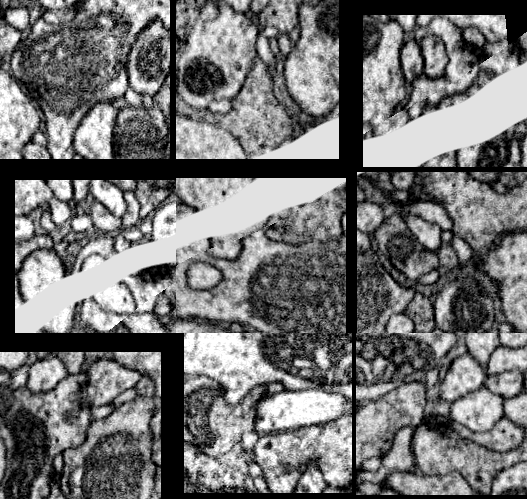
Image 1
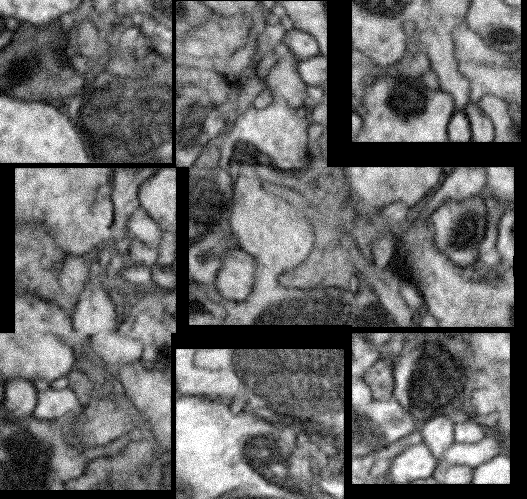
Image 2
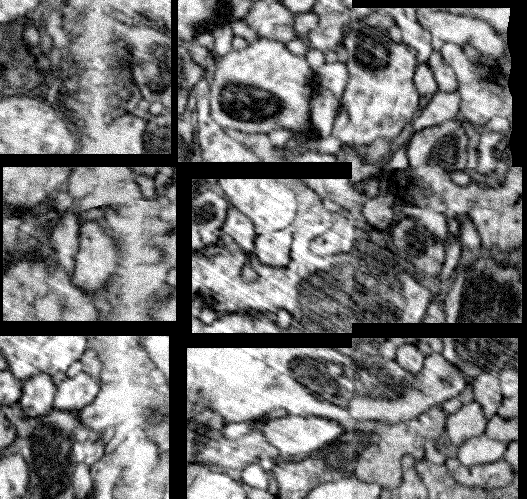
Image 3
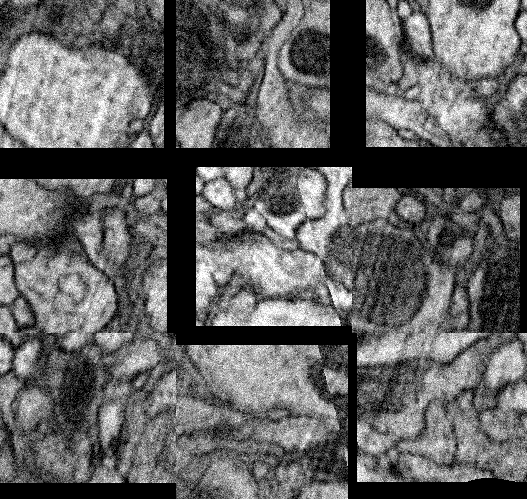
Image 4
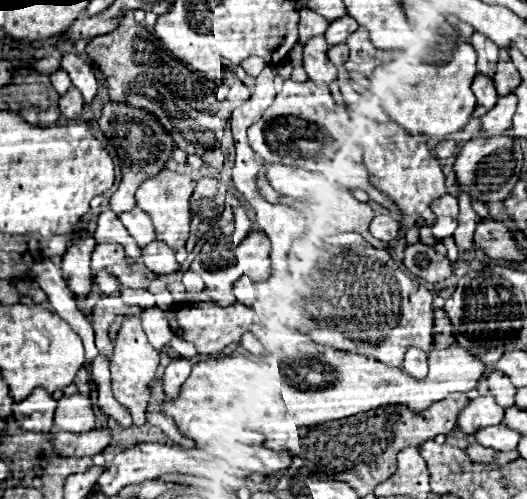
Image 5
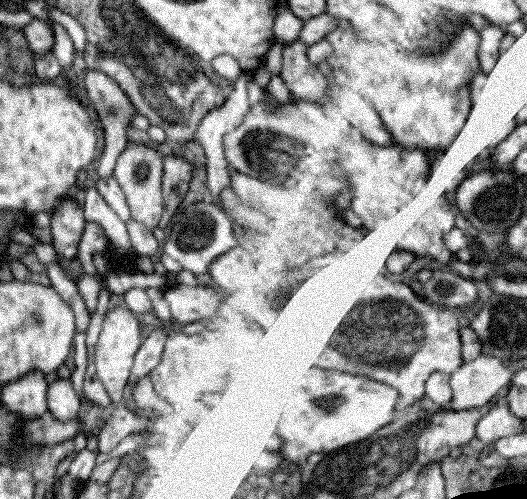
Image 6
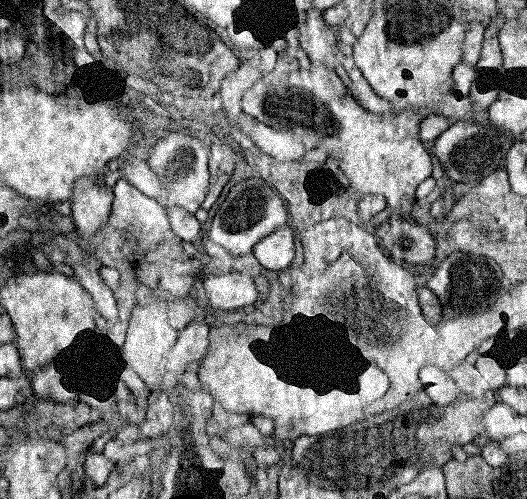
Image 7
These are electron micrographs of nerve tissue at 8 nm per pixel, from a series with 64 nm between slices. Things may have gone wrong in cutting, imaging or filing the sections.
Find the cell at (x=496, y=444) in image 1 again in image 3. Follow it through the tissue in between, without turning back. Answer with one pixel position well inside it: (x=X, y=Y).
(x=497, y=474)

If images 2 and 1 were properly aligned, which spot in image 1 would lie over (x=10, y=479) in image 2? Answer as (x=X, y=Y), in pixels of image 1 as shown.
(x=12, y=455)

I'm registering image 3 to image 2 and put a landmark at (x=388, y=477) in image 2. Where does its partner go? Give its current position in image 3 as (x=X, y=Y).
(x=443, y=436)

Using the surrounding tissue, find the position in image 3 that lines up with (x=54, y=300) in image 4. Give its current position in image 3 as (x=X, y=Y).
(x=21, y=343)

